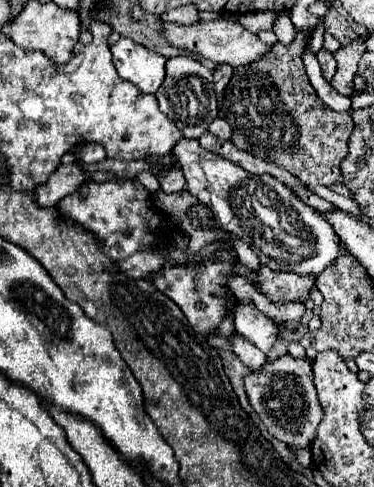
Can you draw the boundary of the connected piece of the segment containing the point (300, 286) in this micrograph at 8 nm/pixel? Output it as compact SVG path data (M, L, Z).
M261 268L257 272L257 282L263 294L271 302L287 304L287 302L299 302L309 298L309 290L315 288L315 276L299 276L289 272L273 272L269 268Z

